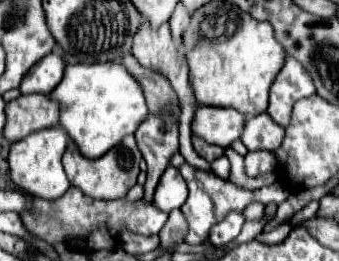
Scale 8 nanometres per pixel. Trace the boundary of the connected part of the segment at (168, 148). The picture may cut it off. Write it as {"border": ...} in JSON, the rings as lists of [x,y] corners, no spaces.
{"border":[[[149,114],[147,120],[135,132],[137,146],[147,162],[147,182],[143,200],[147,204],[153,202],[153,192],[165,168],[169,166],[169,158],[179,150],[179,130],[171,116],[153,116]]]}

